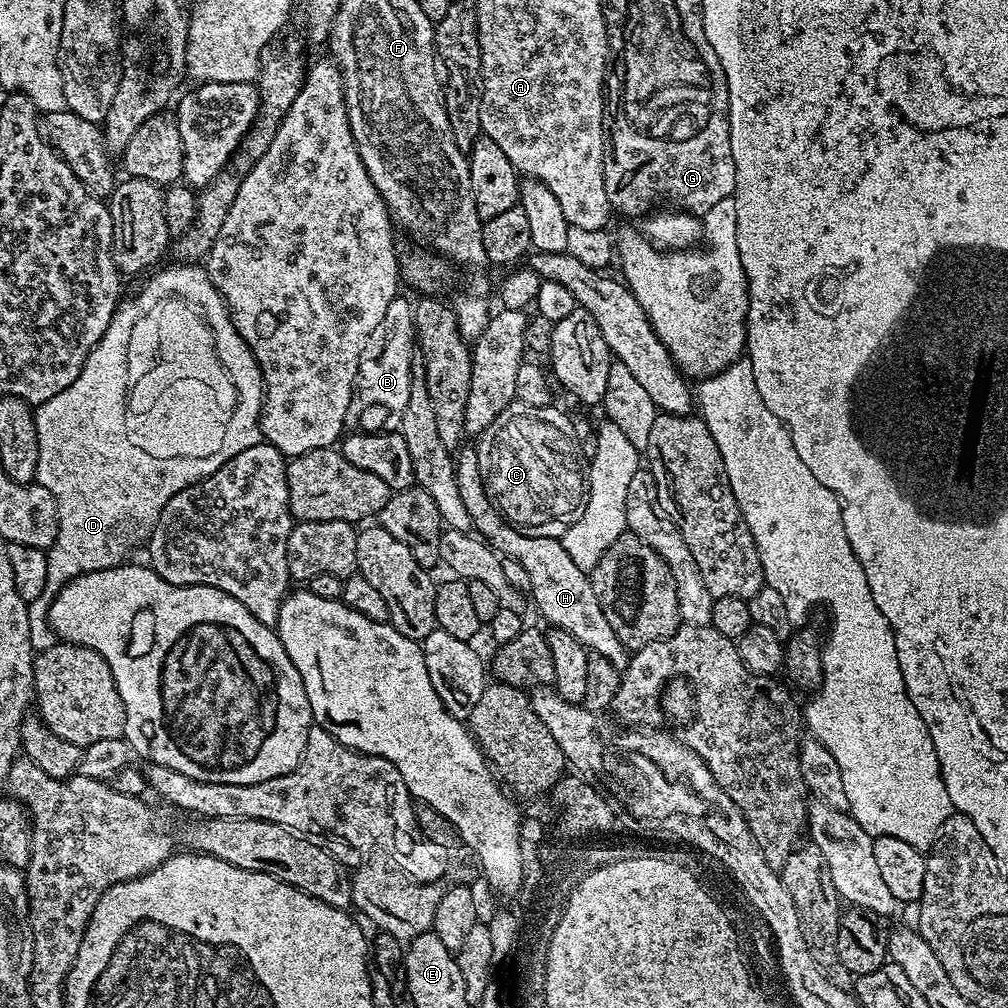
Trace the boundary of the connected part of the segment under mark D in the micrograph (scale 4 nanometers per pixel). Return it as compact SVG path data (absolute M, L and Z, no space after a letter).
M183 262L175 265L177 268L161 267L157 276L149 275L146 283L150 285L148 292L160 292L158 296L166 296L170 292L182 294L192 302L198 302L202 306L202 310L206 312L218 342L226 342L226 362L228 366L232 366L238 378L238 386L242 386L242 408L244 408L244 416L246 418L246 428L250 430L250 440L242 442L240 446L236 442L236 448L228 448L222 452L212 454L210 458L198 458L198 454L204 454L204 450L200 452L200 442L192 442L196 438L196 430L198 430L198 422L202 418L208 418L208 408L204 408L204 400L198 398L200 388L170 388L166 398L168 398L168 420L164 422L162 430L168 428L168 438L164 442L168 442L168 448L158 448L156 450L156 458L152 456L142 456L140 462L146 464L154 464L154 474L124 474L124 472L116 472L116 476L92 476L92 466L86 468L86 460L80 460L82 454L82 440L76 438L76 432L80 430L78 422L84 420L84 412L88 412L88 404L90 410L116 410L120 412L120 402L122 402L122 388L124 388L124 342L126 336L130 336L130 326L134 319L134 308L127 304L121 303L117 307L115 314L112 315L110 326L106 330L106 334L96 344L95 350L86 358L86 362L82 366L82 370L78 374L78 378L74 378L74 382L70 386L66 386L66 390L62 390L58 394L54 394L54 398L50 398L45 404L39 405L35 409L36 429L38 430L38 470L36 471L35 483L41 484L46 490L50 490L50 494L54 494L54 502L58 506L58 534L56 535L56 543L47 549L48 561L46 562L46 574L48 581L46 582L46 590L42 590L42 594L38 594L38 598L34 598L28 605L28 617L30 618L30 642L36 652L45 652L51 644L57 643L56 636L52 633L52 627L48 625L48 607L52 604L53 596L58 595L61 587L73 580L76 576L80 576L83 572L97 572L103 568L115 568L123 565L129 559L128 551L132 548L135 540L143 541L149 535L150 529L160 517L160 512L166 506L166 502L170 502L170 498L174 498L174 494L178 494L182 490L186 490L191 484L197 484L199 480L205 480L210 474L214 474L214 470L218 470L226 462L230 462L230 458L234 458L234 454L242 454L242 450L250 450L250 446L261 443L260 435L260 409L264 406L264 380L260 376L260 367L254 358L254 354L246 346L246 342L238 334L238 330L234 330L234 322L228 313L228 307L224 305L224 299L218 294L218 290L214 286L214 282L210 282L207 271L203 267L196 264L186 264Z

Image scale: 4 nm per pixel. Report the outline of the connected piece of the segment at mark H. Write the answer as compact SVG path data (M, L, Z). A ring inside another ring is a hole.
M463 445L457 451L454 463L458 494L470 515L473 531L487 541L501 557L512 557L525 567L529 572L532 588L530 598L533 598L541 614L550 622L549 625L566 630L572 637L576 637L584 648L591 653L602 654L613 666L622 670L628 664L629 651L602 614L589 573L579 570L571 561L570 554L567 554L559 537L524 535L503 518L485 489L473 445Z

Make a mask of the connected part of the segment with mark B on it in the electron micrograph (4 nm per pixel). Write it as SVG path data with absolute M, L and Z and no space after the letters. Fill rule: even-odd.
M404 294L395 296L390 306L386 306L382 322L378 322L374 334L370 334L362 350L362 358L356 371L356 386L352 389L348 411L348 420L356 423L355 427L361 432L382 432L389 426L399 425L402 410L410 399L416 336L413 307L413 301L408 301Z

